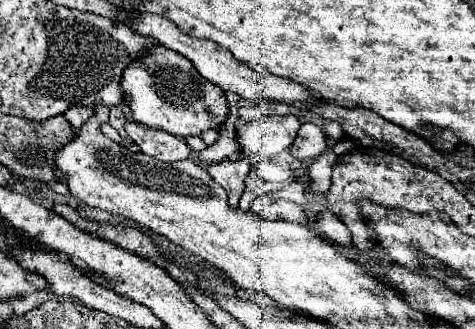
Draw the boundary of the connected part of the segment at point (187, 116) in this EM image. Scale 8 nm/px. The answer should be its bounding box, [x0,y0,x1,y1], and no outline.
[120,46,228,138]

